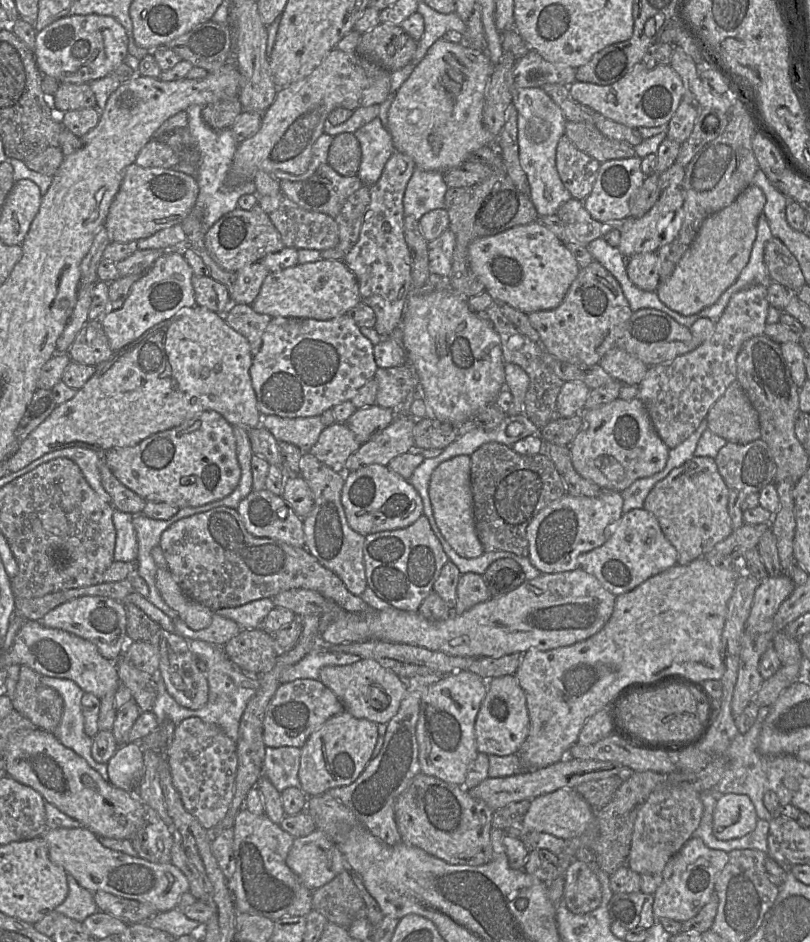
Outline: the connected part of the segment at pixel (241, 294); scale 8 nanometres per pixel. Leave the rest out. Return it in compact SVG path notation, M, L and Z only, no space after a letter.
M261 262L252 263L238 270L235 283L228 288L231 304L251 305L260 293L269 272Z

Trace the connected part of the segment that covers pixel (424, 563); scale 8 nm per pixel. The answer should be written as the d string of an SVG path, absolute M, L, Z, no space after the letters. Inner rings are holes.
M422 514L408 527L365 536L363 561L368 588L396 609L417 612L449 558Z

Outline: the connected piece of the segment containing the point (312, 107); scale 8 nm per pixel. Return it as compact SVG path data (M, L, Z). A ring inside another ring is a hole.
M332 49L322 62L306 77L277 90L270 107L263 113L260 129L257 133L240 143L234 154L228 185L235 186L248 180L254 180L258 171L273 173L284 171L294 175L303 174L312 159L312 146L324 133L328 115L336 108L347 108L352 111L382 103L390 93L390 73L378 64L355 52L344 52Z

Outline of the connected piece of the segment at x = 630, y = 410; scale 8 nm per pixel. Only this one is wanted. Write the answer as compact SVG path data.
M639 398L615 399L583 412L583 427L569 444L574 470L603 491L622 492L641 478L662 471L669 448L658 436Z

